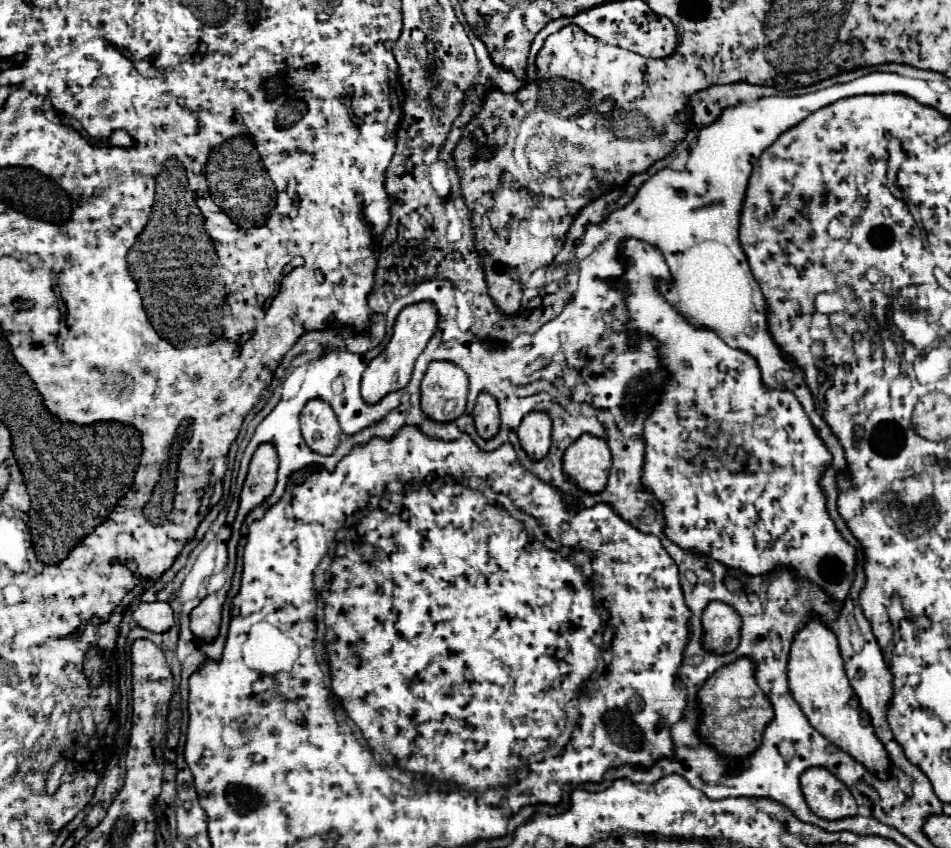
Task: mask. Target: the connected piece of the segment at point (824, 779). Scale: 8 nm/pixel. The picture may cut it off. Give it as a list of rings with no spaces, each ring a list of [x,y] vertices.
[[[808,768],[800,776],[802,794],[810,810],[826,820],[840,820],[858,814],[852,792],[826,768]]]

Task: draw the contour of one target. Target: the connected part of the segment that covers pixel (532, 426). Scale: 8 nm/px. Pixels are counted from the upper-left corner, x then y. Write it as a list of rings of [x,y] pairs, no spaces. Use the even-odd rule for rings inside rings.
[[[530,412],[528,416],[524,416],[518,428],[520,444],[532,460],[542,460],[548,454],[552,444],[550,436],[552,436],[552,418],[548,416],[548,412]]]

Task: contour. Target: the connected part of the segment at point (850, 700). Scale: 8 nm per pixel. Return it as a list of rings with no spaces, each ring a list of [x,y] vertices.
[[[818,616],[808,620],[804,628],[794,634],[788,656],[788,682],[794,700],[800,704],[810,724],[824,738],[848,752],[880,778],[886,778],[890,774],[890,758],[882,742],[876,738],[874,728],[862,722],[862,708],[846,678],[844,662],[838,650],[838,638]]]

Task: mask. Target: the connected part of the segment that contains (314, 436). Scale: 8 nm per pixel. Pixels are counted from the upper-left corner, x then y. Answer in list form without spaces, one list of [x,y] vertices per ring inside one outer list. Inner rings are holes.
[[[310,400],[300,414],[302,436],[318,454],[332,454],[340,442],[340,424],[326,400]]]

